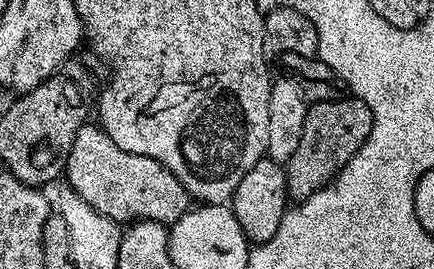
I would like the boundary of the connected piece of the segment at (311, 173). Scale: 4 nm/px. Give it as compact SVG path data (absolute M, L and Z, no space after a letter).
M341 96L329 102L311 103L306 112L306 124L302 128L302 144L298 144L298 152L294 152L294 156L290 156L290 160L286 163L289 199L303 200L321 190L323 186L327 186L336 177L336 173L356 155L358 148L362 148L371 131L372 113L361 98Z

